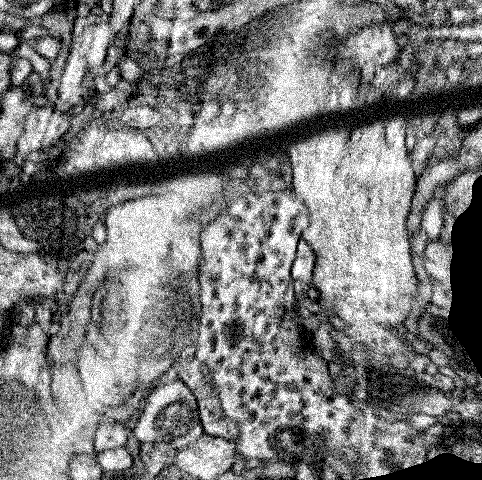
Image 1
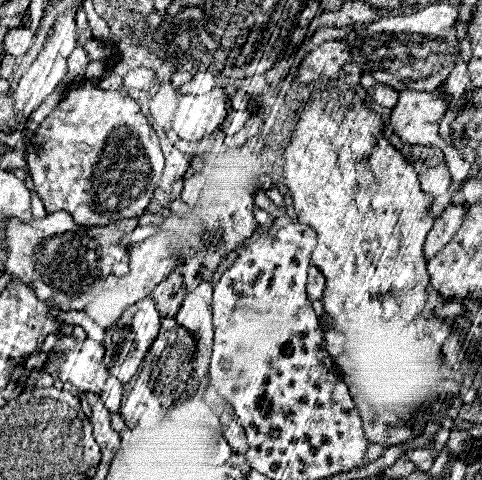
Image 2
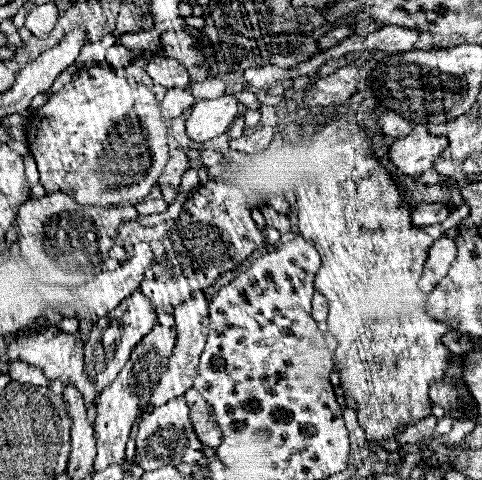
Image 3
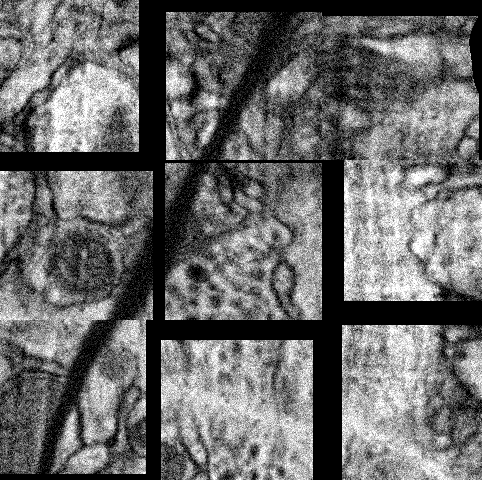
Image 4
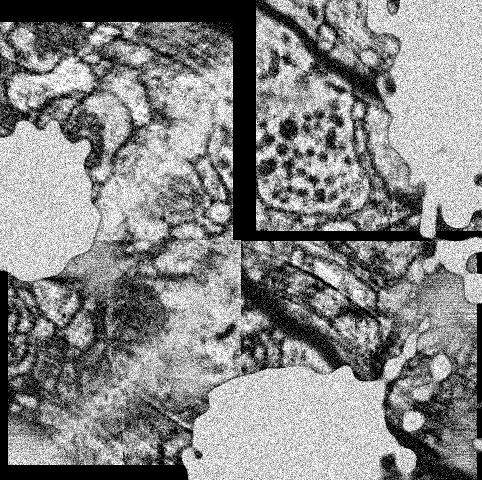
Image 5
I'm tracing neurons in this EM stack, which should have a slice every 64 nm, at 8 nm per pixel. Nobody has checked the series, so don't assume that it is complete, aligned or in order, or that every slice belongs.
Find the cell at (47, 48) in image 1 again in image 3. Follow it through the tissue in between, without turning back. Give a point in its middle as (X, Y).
(42, 22)

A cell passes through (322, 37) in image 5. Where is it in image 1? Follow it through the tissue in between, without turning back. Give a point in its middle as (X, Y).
(302, 270)

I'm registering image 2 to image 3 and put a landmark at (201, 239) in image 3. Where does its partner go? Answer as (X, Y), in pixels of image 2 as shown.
(200, 241)

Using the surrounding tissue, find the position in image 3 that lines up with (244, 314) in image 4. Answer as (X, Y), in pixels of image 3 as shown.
(288, 339)

